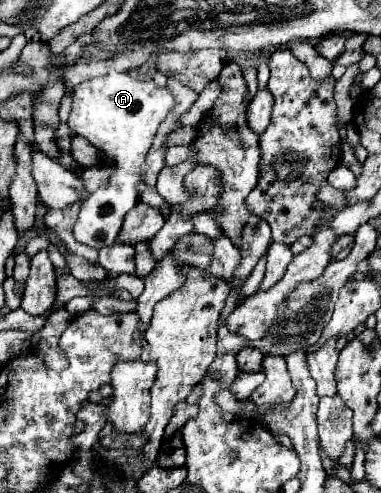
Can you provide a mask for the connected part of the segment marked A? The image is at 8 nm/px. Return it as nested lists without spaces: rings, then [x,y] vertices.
[[[108,70],[106,76],[98,76],[78,84],[72,94],[72,112],[68,118],[70,130],[90,140],[96,150],[110,158],[112,174],[106,186],[92,192],[80,206],[72,234],[78,242],[100,250],[116,242],[124,216],[138,204],[136,186],[146,172],[146,154],[152,146],[160,122],[172,112],[176,98],[168,88],[160,88],[154,82],[138,82],[126,72]]]

